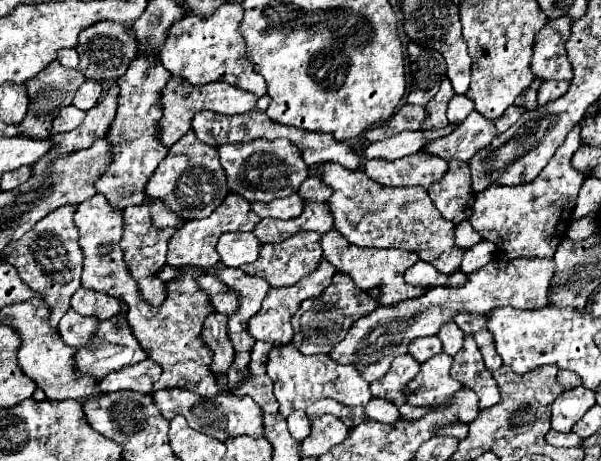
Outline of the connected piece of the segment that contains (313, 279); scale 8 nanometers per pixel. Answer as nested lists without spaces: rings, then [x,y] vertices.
[[[324,258],[320,260],[320,266],[308,274],[308,278],[302,278],[302,282],[298,282],[296,286],[290,286],[290,288],[270,288],[270,292],[266,294],[264,302],[262,302],[262,308],[258,314],[254,314],[248,322],[248,334],[254,338],[254,340],[264,340],[268,344],[288,344],[292,342],[292,326],[290,326],[290,318],[296,314],[300,302],[304,302],[306,298],[312,298],[312,296],[318,296],[330,282],[332,282],[332,276],[334,276],[334,266],[330,262],[326,262]]]

